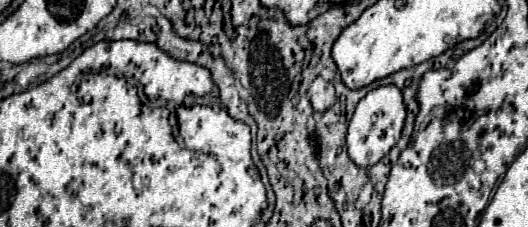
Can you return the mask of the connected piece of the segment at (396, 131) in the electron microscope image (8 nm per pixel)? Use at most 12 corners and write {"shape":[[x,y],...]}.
{"shape":[[394,84],[370,90],[347,127],[360,168],[374,166],[400,140],[406,118]]}

